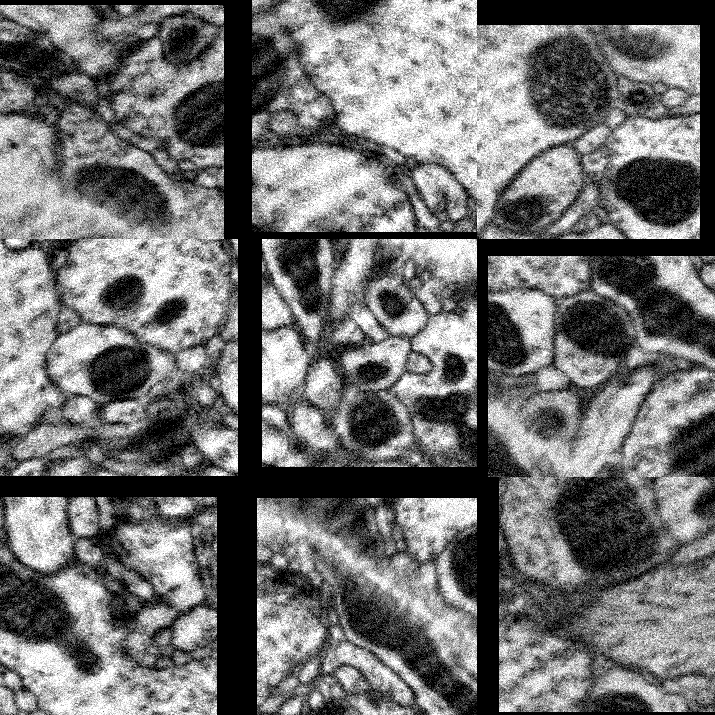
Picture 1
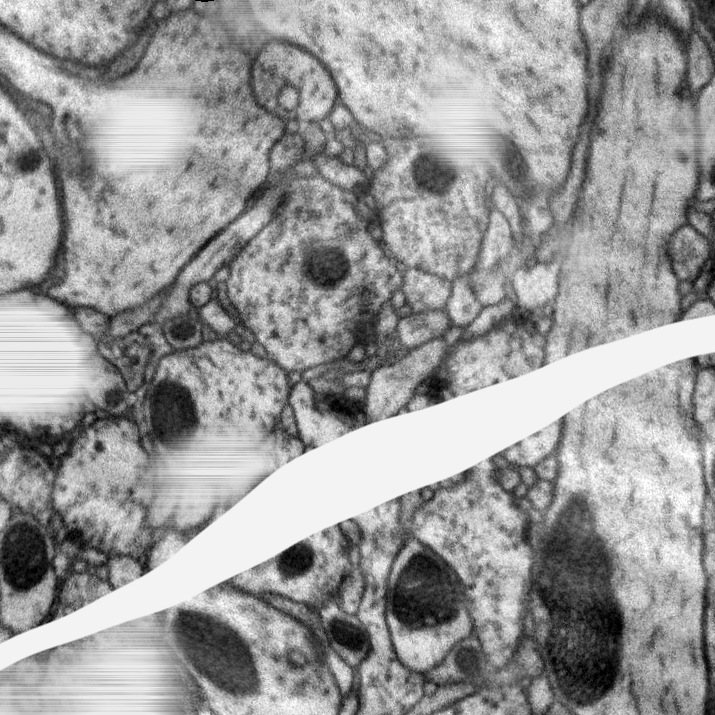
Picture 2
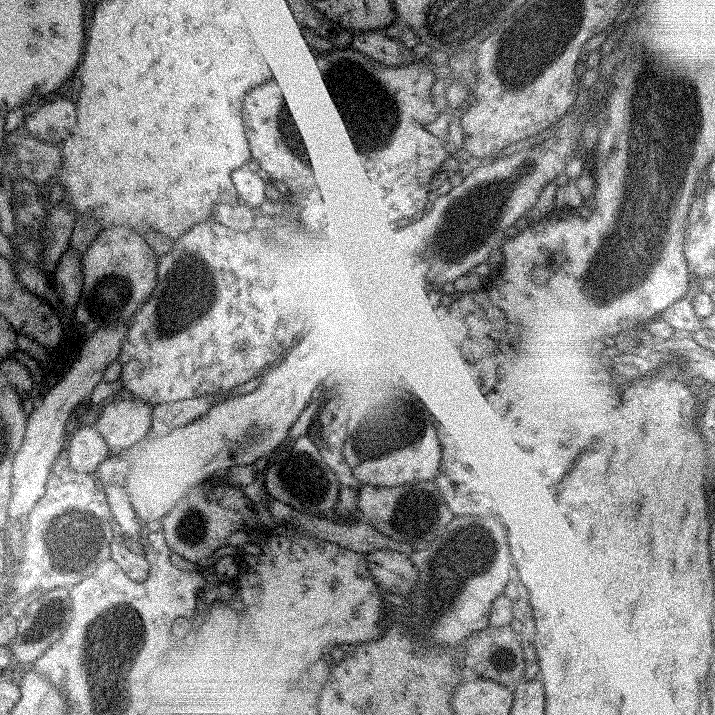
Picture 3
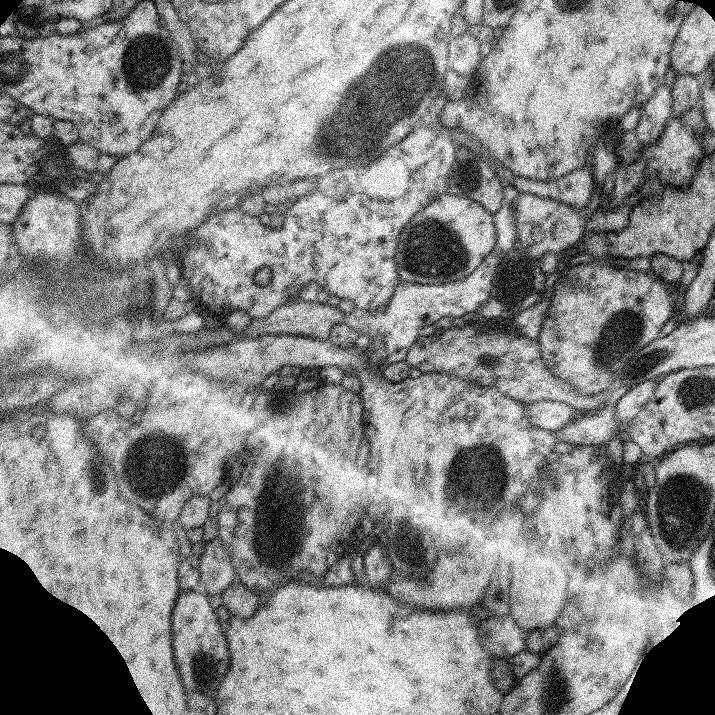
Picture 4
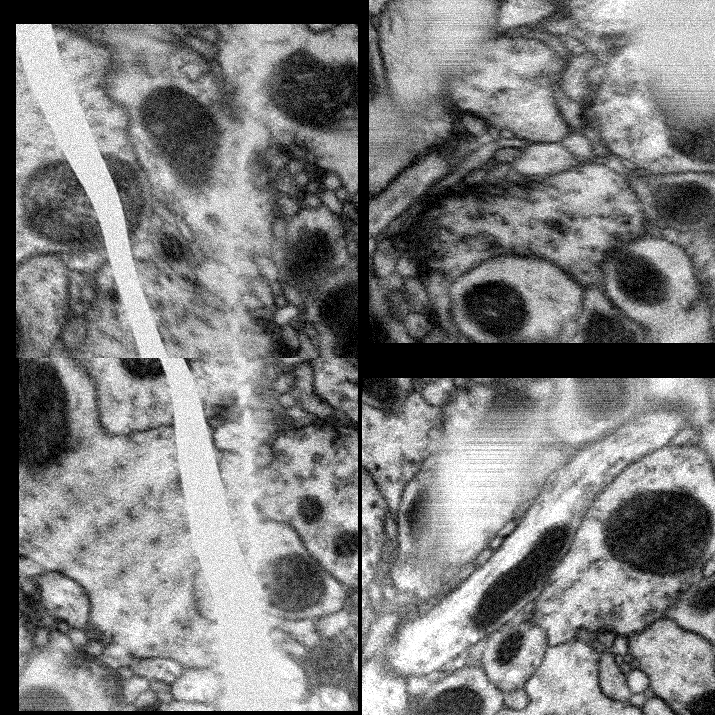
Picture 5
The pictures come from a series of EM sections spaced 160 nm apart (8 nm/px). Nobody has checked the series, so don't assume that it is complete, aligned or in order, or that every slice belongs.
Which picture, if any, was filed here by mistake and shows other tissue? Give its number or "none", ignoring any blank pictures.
none

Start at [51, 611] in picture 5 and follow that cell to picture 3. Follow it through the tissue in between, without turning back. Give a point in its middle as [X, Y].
[52, 123]

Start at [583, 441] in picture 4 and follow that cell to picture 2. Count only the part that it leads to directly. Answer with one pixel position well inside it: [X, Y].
[161, 511]

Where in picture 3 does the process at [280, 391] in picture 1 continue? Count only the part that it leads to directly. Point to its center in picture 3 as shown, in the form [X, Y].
[124, 424]

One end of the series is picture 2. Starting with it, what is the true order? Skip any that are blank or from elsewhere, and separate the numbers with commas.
2, 4, 3, 1, 5

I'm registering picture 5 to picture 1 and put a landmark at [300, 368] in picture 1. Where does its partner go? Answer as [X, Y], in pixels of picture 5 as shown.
[399, 678]

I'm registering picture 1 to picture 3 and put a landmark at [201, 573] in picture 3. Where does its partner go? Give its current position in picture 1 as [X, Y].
[435, 307]

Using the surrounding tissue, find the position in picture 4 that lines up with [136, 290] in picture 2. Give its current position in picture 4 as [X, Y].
[421, 646]

